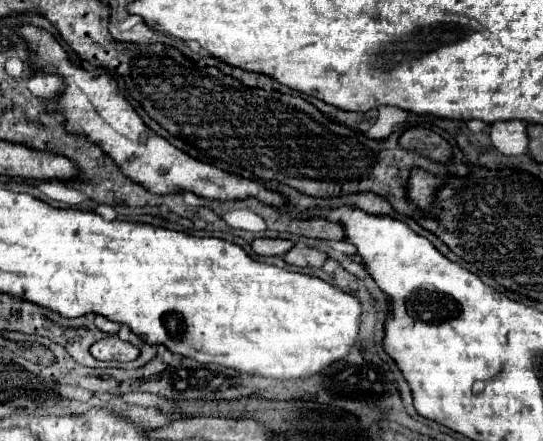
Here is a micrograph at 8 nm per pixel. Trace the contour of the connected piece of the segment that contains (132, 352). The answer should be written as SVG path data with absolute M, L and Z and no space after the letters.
M109 335L91 345L91 355L99 361L133 361L139 357L139 349L117 335Z

